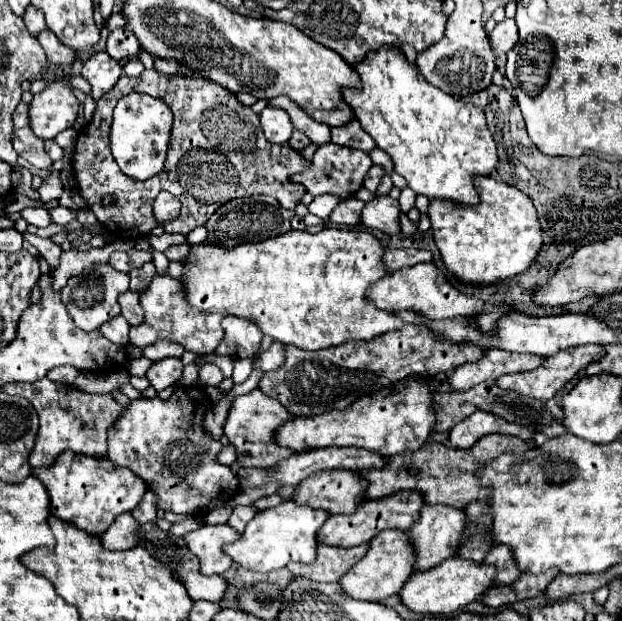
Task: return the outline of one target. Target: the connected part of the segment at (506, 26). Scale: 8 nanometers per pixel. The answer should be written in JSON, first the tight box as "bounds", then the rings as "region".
{"bounds":[489,18,517,54],"region":[[[505,18],[503,22],[499,22],[493,32],[489,34],[489,42],[491,48],[495,50],[495,54],[507,54],[515,44],[517,44],[517,24],[513,18]]]}

